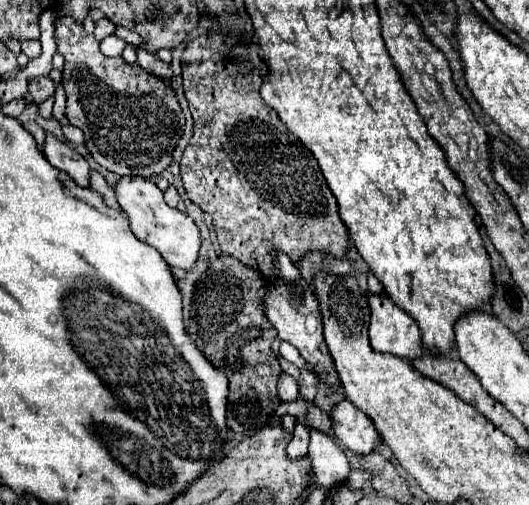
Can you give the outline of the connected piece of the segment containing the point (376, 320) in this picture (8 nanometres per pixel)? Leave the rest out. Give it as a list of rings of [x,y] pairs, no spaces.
[[[386,294],[370,298],[370,344],[378,352],[388,352],[404,360],[416,360],[424,354],[420,328],[416,320],[398,308]]]

